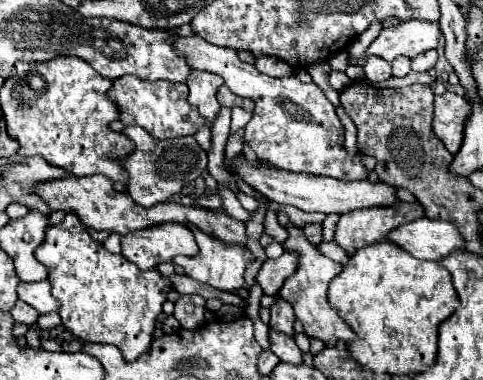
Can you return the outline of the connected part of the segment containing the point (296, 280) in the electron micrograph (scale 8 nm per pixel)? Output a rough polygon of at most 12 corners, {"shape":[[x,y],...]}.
{"shape":[[288,223],[284,249],[300,253],[280,297],[308,337],[336,345],[356,339],[326,299],[342,265],[318,253]]}

